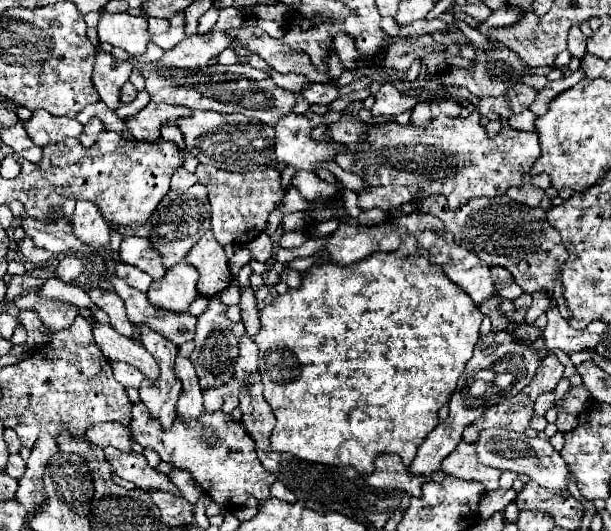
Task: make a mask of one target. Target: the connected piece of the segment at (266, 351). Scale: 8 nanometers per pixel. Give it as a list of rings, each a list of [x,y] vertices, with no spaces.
[[[397,250],[378,251],[378,253],[372,253],[368,259],[362,259],[354,265],[338,265],[334,261],[312,265],[308,273],[304,273],[302,285],[298,289],[288,289],[286,293],[276,295],[260,311],[262,329],[254,337],[256,345],[260,347],[260,377],[264,383],[264,397],[276,415],[276,427],[270,435],[272,451],[280,451],[280,453],[286,451],[310,463],[350,465],[360,475],[372,471],[372,463],[376,455],[382,455],[382,453],[396,453],[402,457],[402,461],[410,457],[410,463],[412,463],[420,443],[438,425],[438,411],[456,389],[456,381],[462,375],[464,365],[472,357],[472,349],[480,337],[482,317],[484,315],[476,311],[476,303],[444,275],[443,269],[430,262],[429,258],[420,255],[401,257]]]

